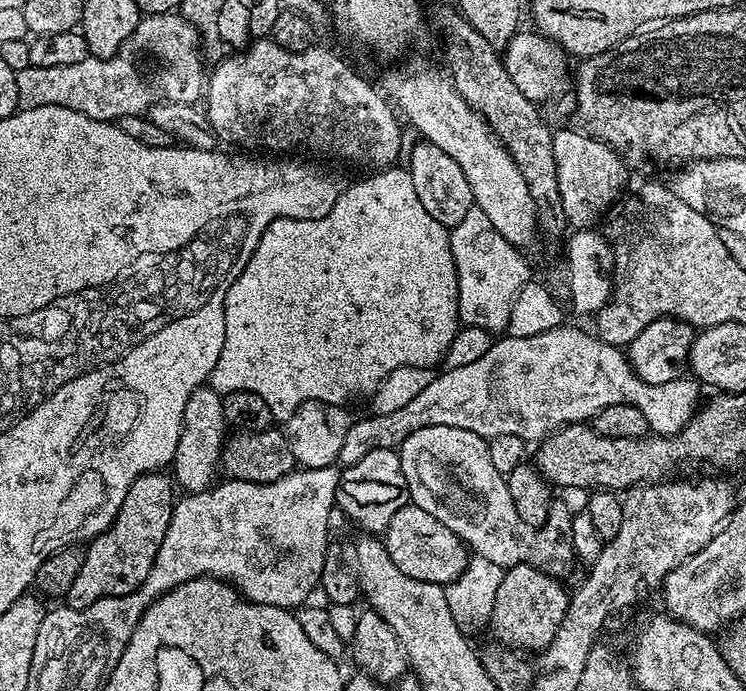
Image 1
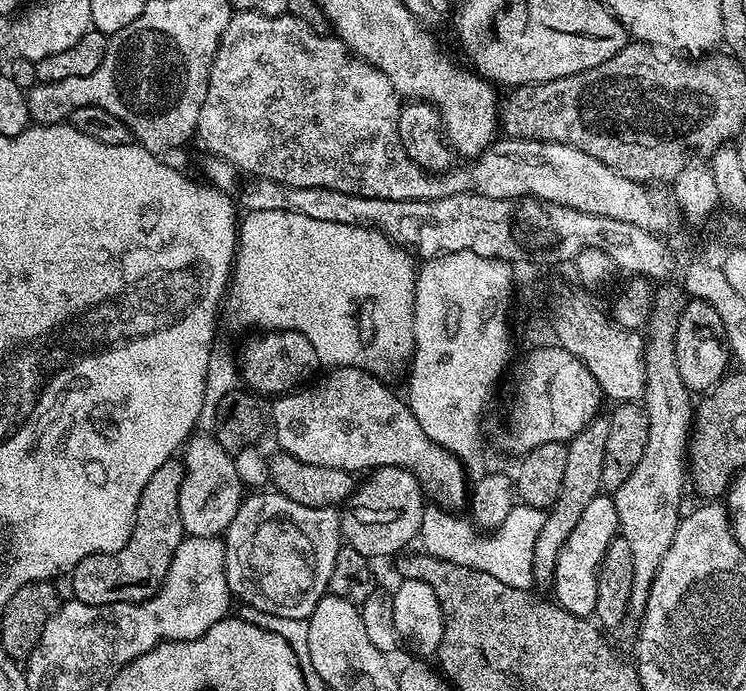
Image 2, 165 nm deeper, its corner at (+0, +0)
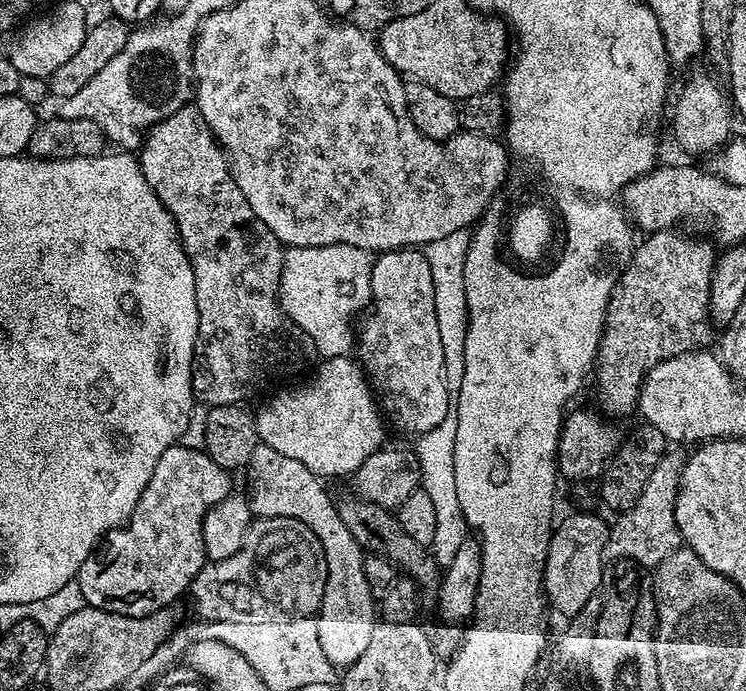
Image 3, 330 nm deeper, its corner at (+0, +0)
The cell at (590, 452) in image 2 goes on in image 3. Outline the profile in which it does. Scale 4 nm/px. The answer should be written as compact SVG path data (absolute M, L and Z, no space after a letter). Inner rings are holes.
M680 230L649 232L644 241L633 247L616 285L608 298L604 314L600 341L596 348L594 380L596 376L596 400L599 411L608 418L620 418L633 411L638 400L638 389L644 375L663 360L674 358L678 354L694 352L705 347L710 329L708 294L712 281L714 263L713 245L707 239L695 240L692 236L683 236Z

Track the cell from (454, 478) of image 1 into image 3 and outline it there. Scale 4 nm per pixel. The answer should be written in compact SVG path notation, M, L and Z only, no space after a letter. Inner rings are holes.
M329 356L319 361L316 373L305 384L297 388L284 388L276 392L260 409L255 409L256 434L259 443L286 454L297 462L302 462L306 469L316 477L348 476L351 477L370 458L370 454L385 447L384 428L386 420L382 415L374 393L357 361L348 356Z

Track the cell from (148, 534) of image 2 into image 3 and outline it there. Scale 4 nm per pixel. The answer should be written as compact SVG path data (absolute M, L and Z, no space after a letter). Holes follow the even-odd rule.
M177 442L172 445L170 450L166 450L166 454L162 454L162 458L158 458L158 466L154 466L154 474L150 474L150 482L146 482L146 490L142 490L142 496L138 498L130 519L123 526L113 528L111 532L107 532L103 540L92 549L91 554L86 558L86 562L82 562L79 572L76 573L75 581L80 584L85 605L89 608L106 610L123 616L149 616L155 612L165 611L169 606L172 606L168 604L174 603L183 592L185 595L191 589L194 578L204 569L206 563L204 543L202 542L204 515L218 502L227 500L233 491L232 480L228 476L231 476L229 469L218 466L218 462L211 460L207 452L199 448L187 448Z

